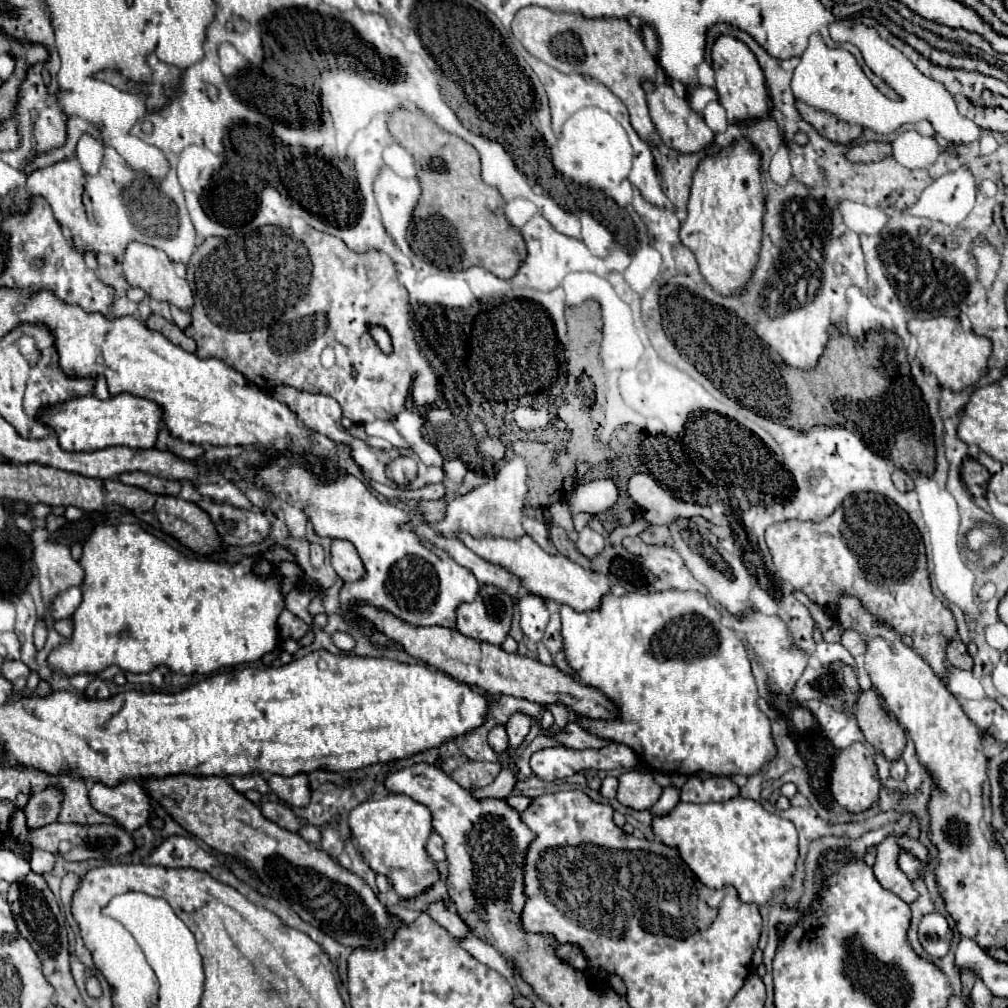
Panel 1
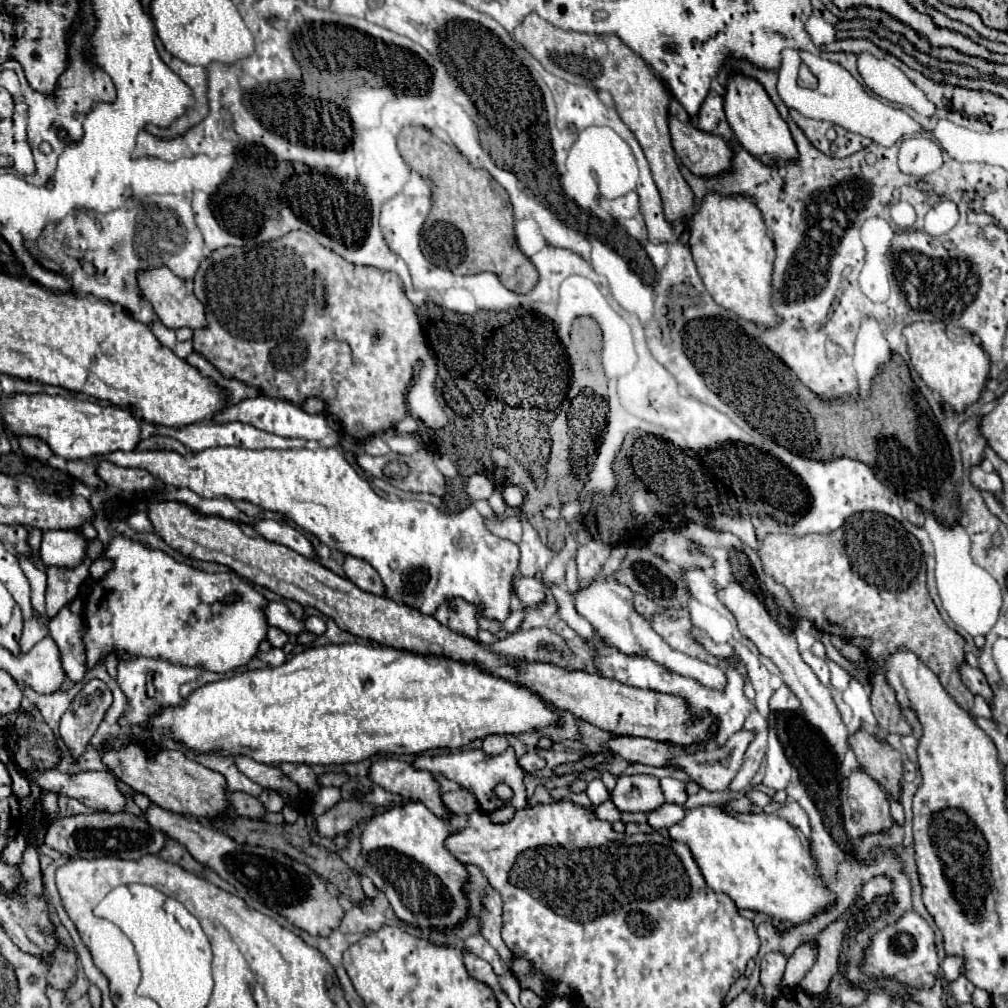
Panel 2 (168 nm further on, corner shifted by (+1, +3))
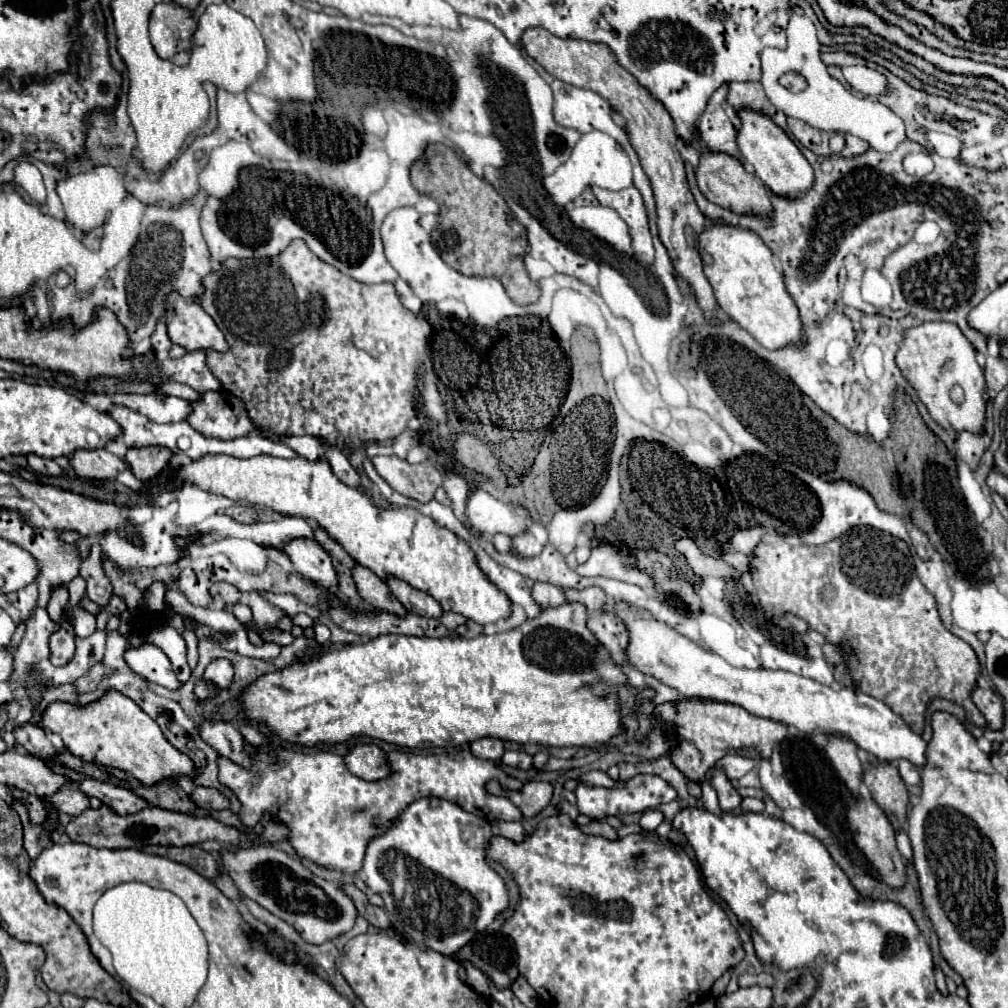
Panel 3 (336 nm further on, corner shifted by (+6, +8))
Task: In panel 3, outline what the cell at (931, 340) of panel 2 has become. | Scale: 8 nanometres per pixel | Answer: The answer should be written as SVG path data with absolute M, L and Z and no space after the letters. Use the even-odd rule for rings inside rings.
M928 321L906 329L902 347L896 355L896 363L902 369L902 375L916 389L920 401L928 407L930 415L942 427L954 427L956 431L980 433L984 423L984 371L978 365L976 349L964 337L956 323L946 321ZM960 385L964 391L964 401L954 403L950 399L950 389Z

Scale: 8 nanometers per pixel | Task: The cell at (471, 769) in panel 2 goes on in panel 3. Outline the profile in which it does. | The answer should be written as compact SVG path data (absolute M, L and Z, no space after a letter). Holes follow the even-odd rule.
M248 745L248 749L252 749L250 771L234 765L226 757L218 757L220 783L238 795L242 803L242 823L252 827L260 821L262 813L268 811L276 821L288 825L288 841L300 857L310 857L318 865L334 867L344 873L358 871L368 841L376 837L376 833L384 833L390 821L400 815L400 809L406 809L420 797L448 799L486 821L522 821L522 811L510 799L494 797L486 791L490 779L498 779L506 789L520 789L522 781L506 775L494 761L480 761L468 747L432 755L392 751L388 753L392 775L380 781L364 781L352 775L340 755L326 751L306 755L278 747L278 759L272 759L264 749L252 745Z

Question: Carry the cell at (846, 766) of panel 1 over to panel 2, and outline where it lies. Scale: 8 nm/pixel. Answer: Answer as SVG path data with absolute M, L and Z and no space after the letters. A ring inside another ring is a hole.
M855 770L843 780L841 808L845 830L851 838L889 832L893 826L883 788L861 770Z

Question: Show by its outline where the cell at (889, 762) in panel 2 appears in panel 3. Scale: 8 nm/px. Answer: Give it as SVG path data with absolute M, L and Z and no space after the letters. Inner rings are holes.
M886 761L870 763L870 769L864 771L862 781L866 783L872 799L884 809L894 829L906 823L908 809L908 787L904 785L896 765Z

